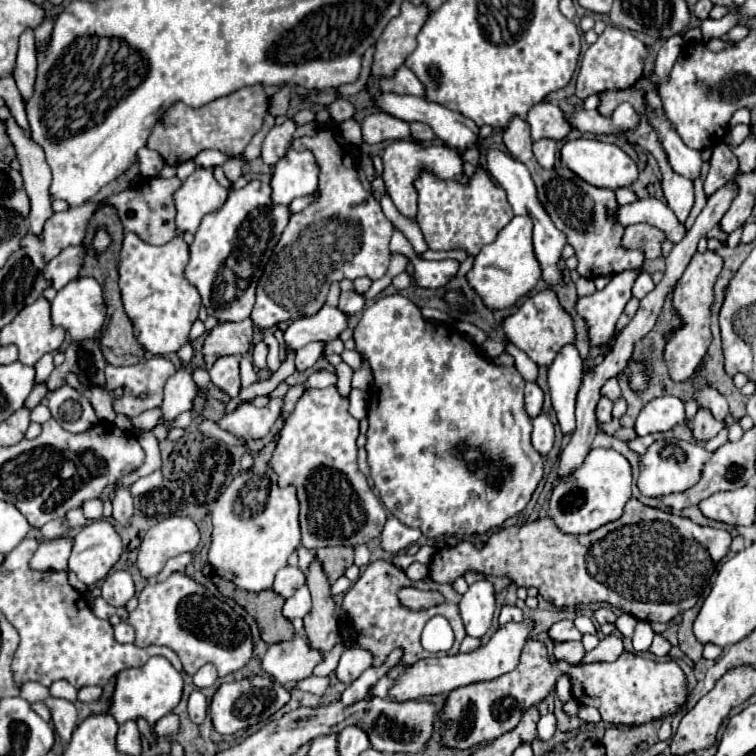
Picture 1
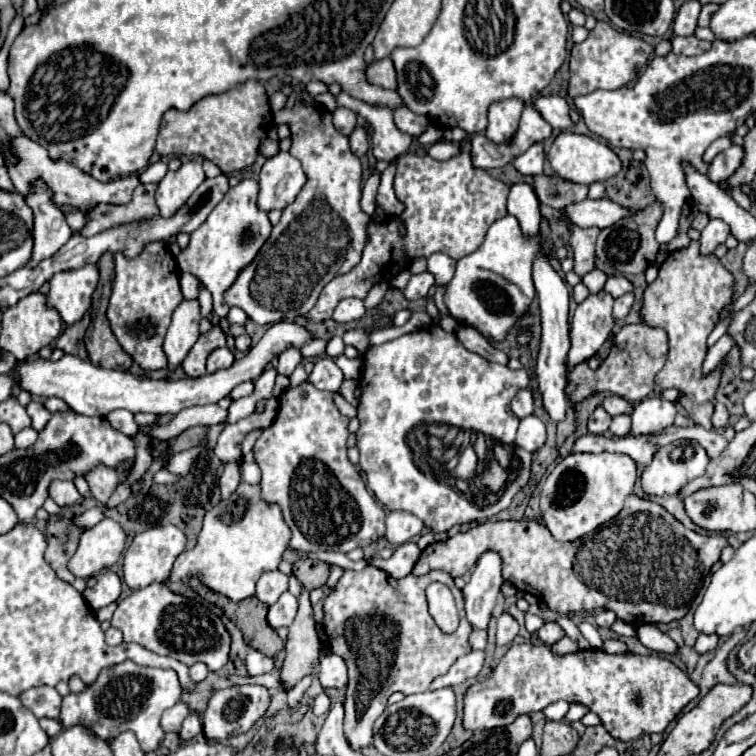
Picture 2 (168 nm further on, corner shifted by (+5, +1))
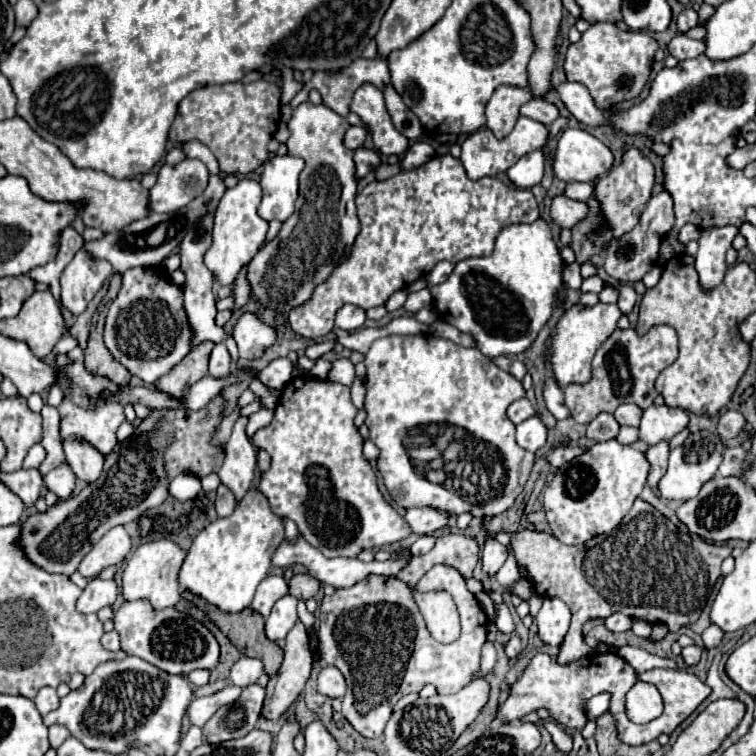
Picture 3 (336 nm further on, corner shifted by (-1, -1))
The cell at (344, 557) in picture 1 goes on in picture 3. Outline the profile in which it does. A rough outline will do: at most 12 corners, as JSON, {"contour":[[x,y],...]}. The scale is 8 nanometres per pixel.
{"contour":[[294,574],[290,594],[304,600],[314,598],[320,580],[310,574]]}

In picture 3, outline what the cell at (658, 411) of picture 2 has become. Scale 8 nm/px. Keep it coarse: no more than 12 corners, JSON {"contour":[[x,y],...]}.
{"contour":[[652,404],[640,422],[648,446],[674,438],[688,426],[682,408]]}

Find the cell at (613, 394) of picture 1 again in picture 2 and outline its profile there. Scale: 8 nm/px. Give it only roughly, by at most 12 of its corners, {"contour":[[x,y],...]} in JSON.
{"contour":[[614,394],[604,398],[604,410],[610,416],[632,414],[634,406],[616,398]]}

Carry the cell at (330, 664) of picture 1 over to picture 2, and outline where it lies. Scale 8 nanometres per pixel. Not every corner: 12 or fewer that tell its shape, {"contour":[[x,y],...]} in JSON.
{"contour":[[306,676],[288,692],[288,706],[296,708],[312,676]]}

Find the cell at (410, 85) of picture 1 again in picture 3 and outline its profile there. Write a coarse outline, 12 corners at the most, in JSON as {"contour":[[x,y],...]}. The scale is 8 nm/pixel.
{"contour":[[358,58],[338,74],[314,72],[291,100],[296,108],[312,88],[328,108],[346,116],[362,84],[390,84],[386,58]]}

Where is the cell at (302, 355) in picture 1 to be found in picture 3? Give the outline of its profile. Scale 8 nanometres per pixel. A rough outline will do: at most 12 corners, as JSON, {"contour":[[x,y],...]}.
{"contour":[[276,358],[258,374],[262,384],[280,390],[292,380],[294,364]]}

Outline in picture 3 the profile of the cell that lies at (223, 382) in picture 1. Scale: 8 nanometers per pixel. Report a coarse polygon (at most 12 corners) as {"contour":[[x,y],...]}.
{"contour":[[220,342],[210,354],[210,374],[230,372],[228,348]]}

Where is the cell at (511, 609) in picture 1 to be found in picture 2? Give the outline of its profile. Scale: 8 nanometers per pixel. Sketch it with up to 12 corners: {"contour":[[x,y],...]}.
{"contour":[[510,614],[498,618],[496,642],[508,646],[518,634],[518,622]]}

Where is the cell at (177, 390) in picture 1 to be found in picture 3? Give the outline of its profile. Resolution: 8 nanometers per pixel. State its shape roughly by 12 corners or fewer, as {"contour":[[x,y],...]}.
{"contour":[[212,218],[180,244],[184,310],[192,346],[222,342],[216,326],[212,274],[202,256],[212,242]]}

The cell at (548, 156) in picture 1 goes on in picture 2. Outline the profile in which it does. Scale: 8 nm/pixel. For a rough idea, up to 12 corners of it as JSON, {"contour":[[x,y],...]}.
{"contour":[[532,144],[514,162],[522,176],[542,174],[544,146]]}

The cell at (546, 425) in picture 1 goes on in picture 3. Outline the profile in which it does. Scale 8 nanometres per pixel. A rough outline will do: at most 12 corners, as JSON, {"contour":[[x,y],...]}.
{"contour":[[538,416],[516,426],[516,442],[530,452],[546,444]]}

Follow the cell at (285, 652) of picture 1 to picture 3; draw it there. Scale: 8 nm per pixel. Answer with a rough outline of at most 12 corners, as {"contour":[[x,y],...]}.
{"contour":[[242,656],[230,670],[236,686],[250,686],[264,674],[262,660]]}

